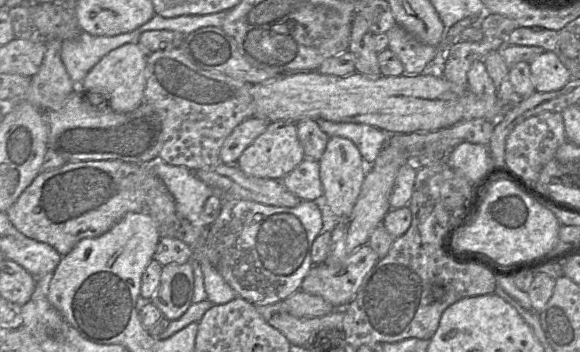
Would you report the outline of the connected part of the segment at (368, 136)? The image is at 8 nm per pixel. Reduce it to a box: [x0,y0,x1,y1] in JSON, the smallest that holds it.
[315,119,391,166]

